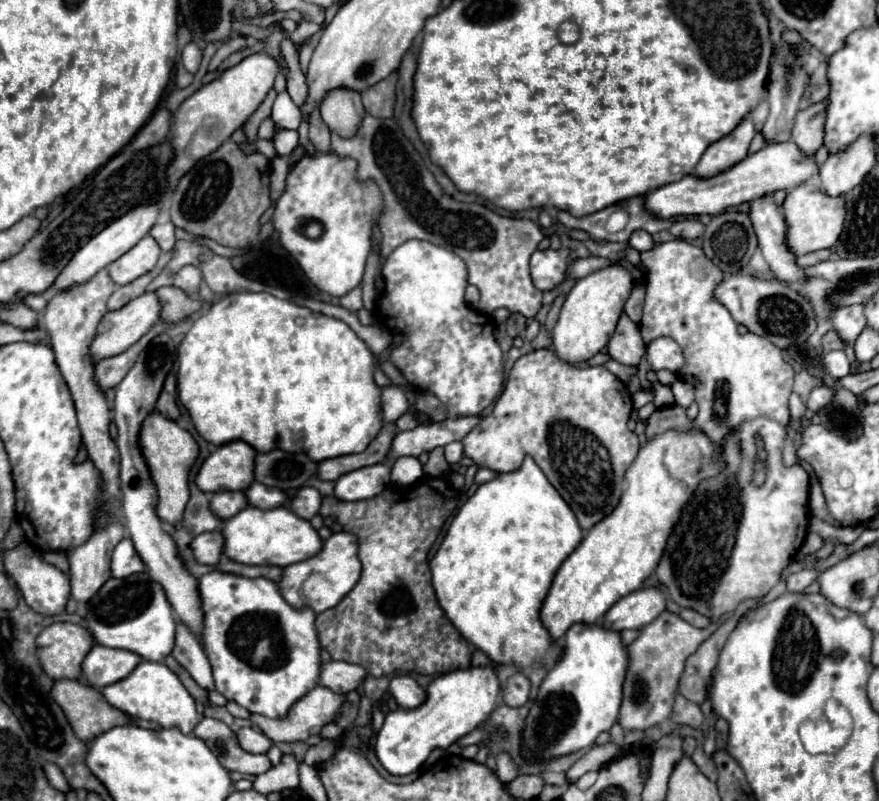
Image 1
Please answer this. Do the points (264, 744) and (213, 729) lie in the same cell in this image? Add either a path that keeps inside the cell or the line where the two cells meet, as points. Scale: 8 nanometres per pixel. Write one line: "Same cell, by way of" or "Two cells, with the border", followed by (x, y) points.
Two cells, with the border (235, 732), (242, 749), (245, 749), (248, 753), (267, 754)

